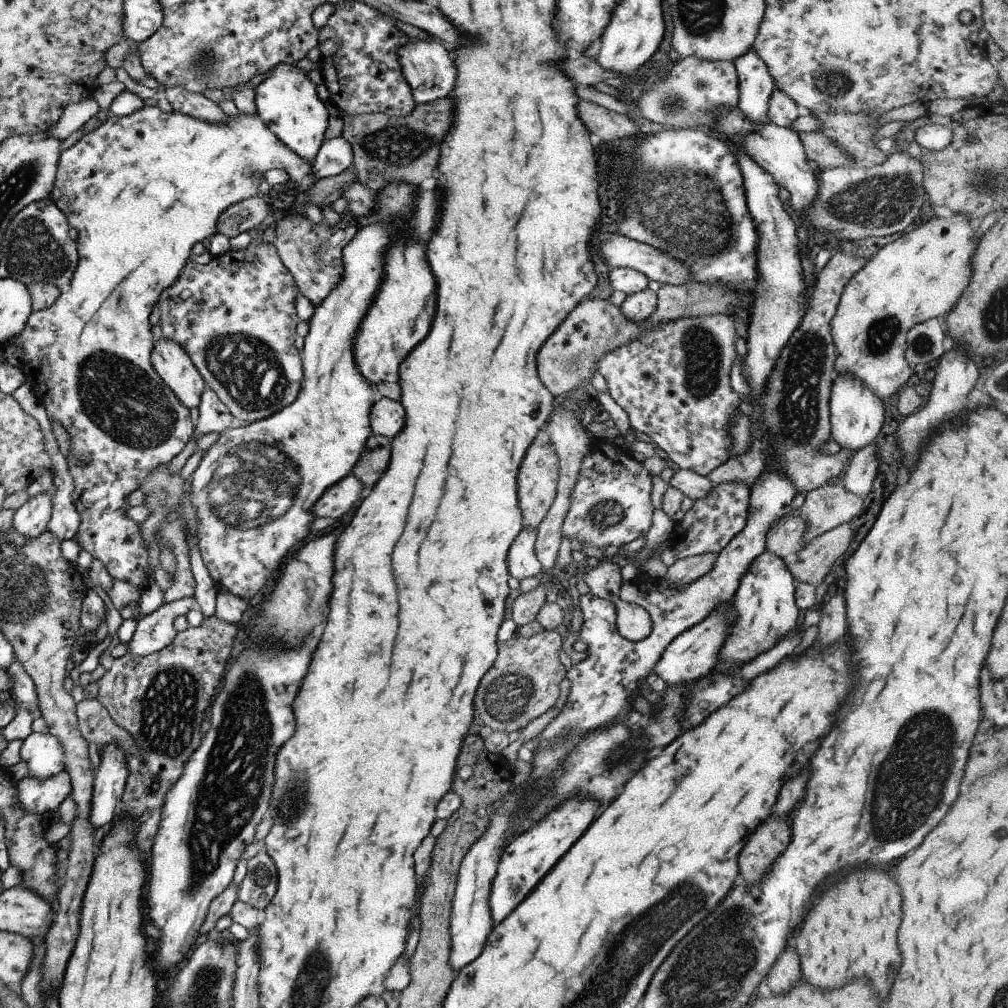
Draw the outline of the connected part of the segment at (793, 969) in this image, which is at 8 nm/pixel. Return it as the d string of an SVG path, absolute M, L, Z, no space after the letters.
M785 945L769 967L765 978L769 990L774 995L784 993L794 982L800 979L799 957L791 946Z

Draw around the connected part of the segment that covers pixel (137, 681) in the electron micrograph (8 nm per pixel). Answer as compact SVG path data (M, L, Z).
M215 615L205 617L199 626L178 631L173 640L161 650L143 656L127 652L123 656L115 657L110 668L96 680L98 690L95 699L103 708L109 710L113 722L121 727L121 730L125 730L138 746L137 755L124 754L128 775L115 819L131 819L135 822L134 846L139 852L151 848L151 840L159 828L164 796L181 776L185 762L201 742L199 726L203 722L203 712L215 697L217 684L222 682L227 658L231 654L231 644L237 634L235 625Z

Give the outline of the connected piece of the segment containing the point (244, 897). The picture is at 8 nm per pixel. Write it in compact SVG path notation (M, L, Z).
M264 850L246 860L246 873L236 898L263 912L276 891L276 868Z

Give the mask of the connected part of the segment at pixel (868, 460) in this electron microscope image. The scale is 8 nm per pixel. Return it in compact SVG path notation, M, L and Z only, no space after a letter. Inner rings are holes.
M873 442L855 451L841 479L845 490L863 498L877 474L877 457Z

